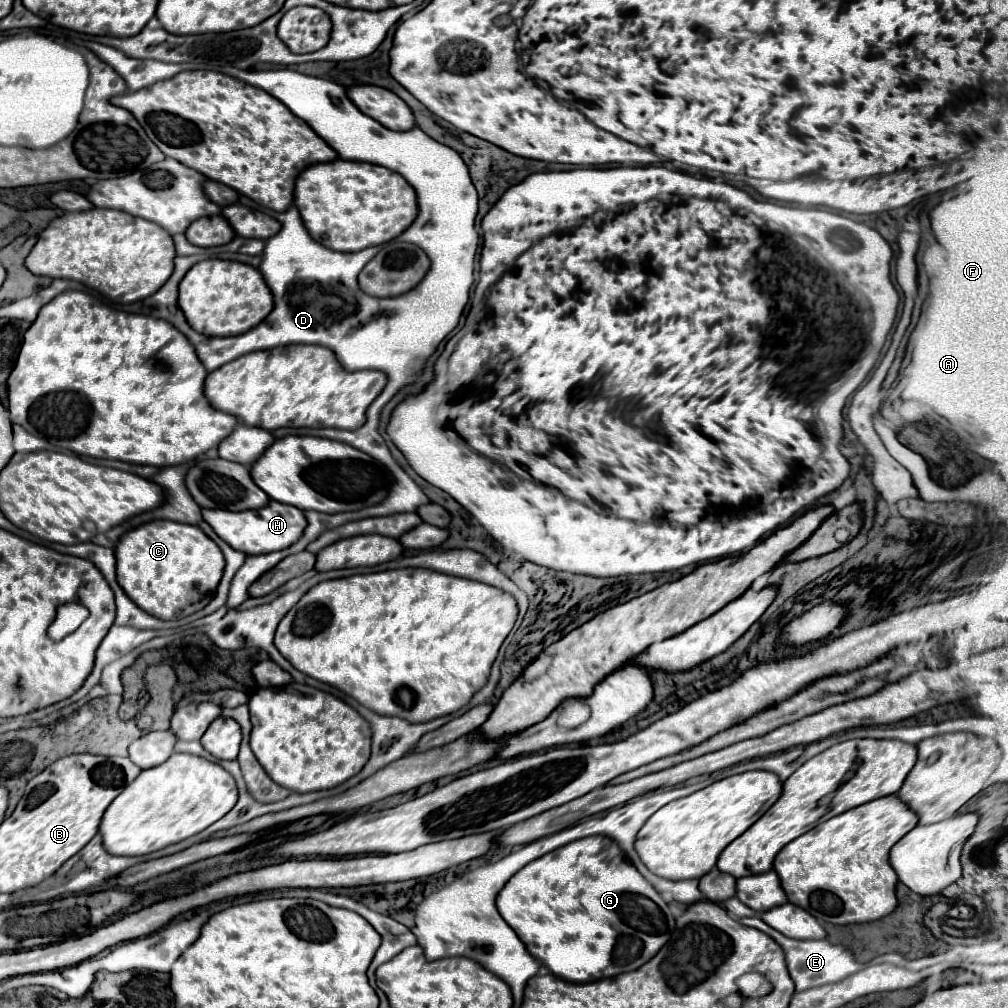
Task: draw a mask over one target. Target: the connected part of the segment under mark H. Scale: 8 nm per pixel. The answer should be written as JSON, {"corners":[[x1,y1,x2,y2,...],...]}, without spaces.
{"corners":[[270,501,262,509,254,511,226,511,226,509,202,509,202,519,214,529,214,533,226,541,236,551,242,551,246,555,260,555,260,553,272,553,290,547,296,543,306,527,304,513,292,505]]}

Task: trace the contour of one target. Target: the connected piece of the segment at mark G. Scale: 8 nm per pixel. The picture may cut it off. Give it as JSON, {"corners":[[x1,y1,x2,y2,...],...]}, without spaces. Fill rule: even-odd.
{"corners":[[584,837,560,847,522,867,498,893,496,907,504,921,516,931,532,957,540,959,554,975,588,983,634,971,648,963,670,939,674,917,658,891,636,871,622,849,608,837],[618,961,626,965,616,967]]}

